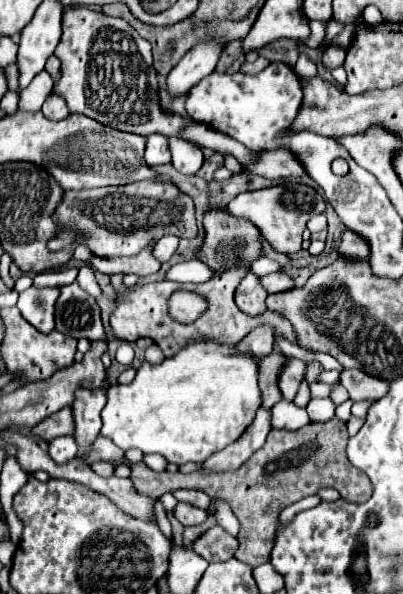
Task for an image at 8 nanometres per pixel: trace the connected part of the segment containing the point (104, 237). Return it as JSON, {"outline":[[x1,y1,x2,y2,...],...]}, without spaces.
{"outline":[[138,181,124,187,66,191,64,201,56,209,54,221,64,229,84,229,90,235,86,245,98,257,136,255,148,241,158,241,168,233,186,239,198,235,192,199,178,187,158,181]]}

